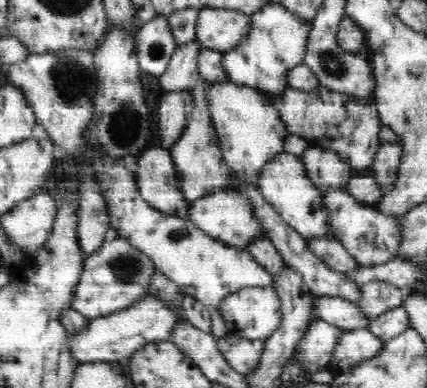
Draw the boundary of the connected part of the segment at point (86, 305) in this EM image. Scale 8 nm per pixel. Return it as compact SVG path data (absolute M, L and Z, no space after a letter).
M119 236L111 241L104 241L101 248L85 259L83 264L83 272L75 287L70 308L89 319L123 310L150 294L148 284L157 272L156 266L145 254Z

